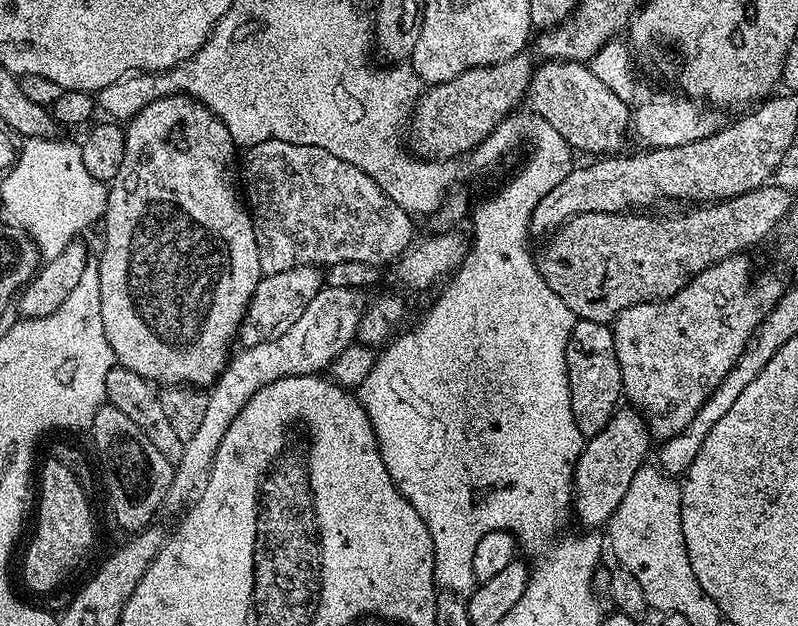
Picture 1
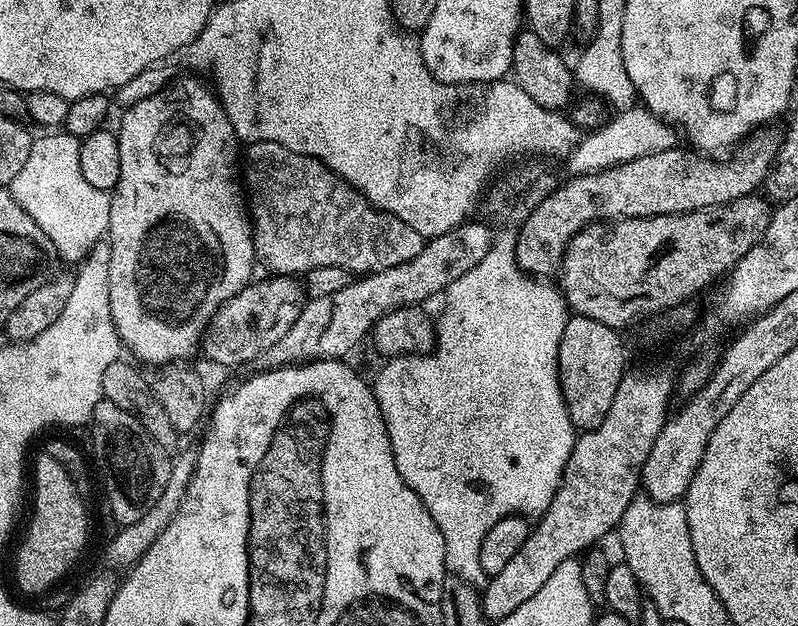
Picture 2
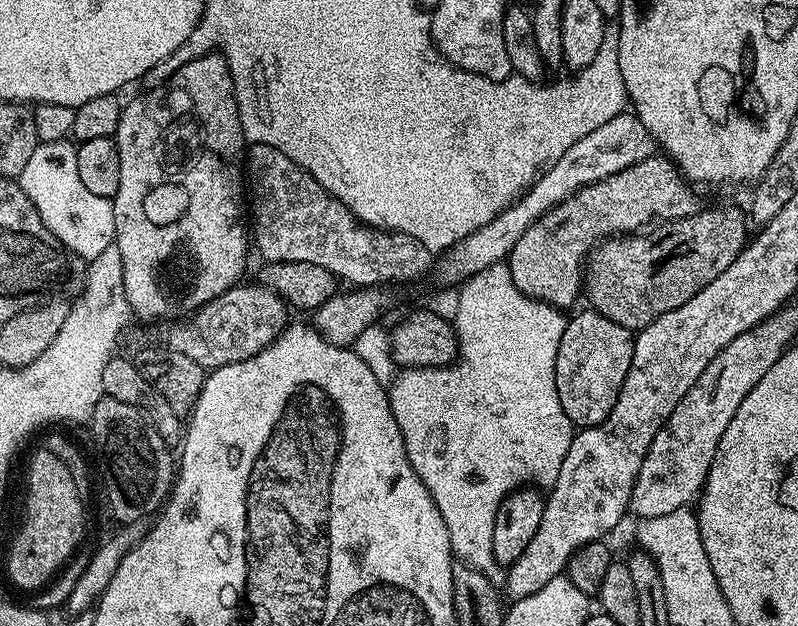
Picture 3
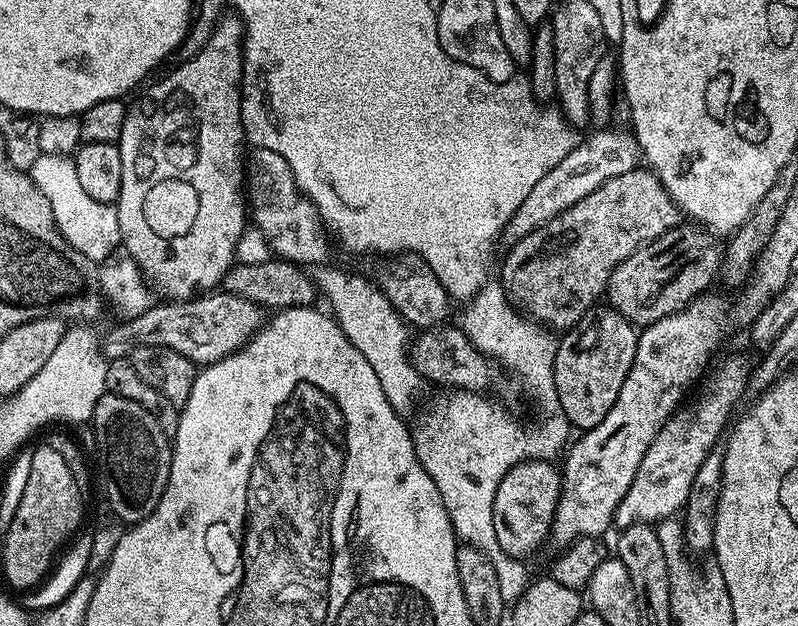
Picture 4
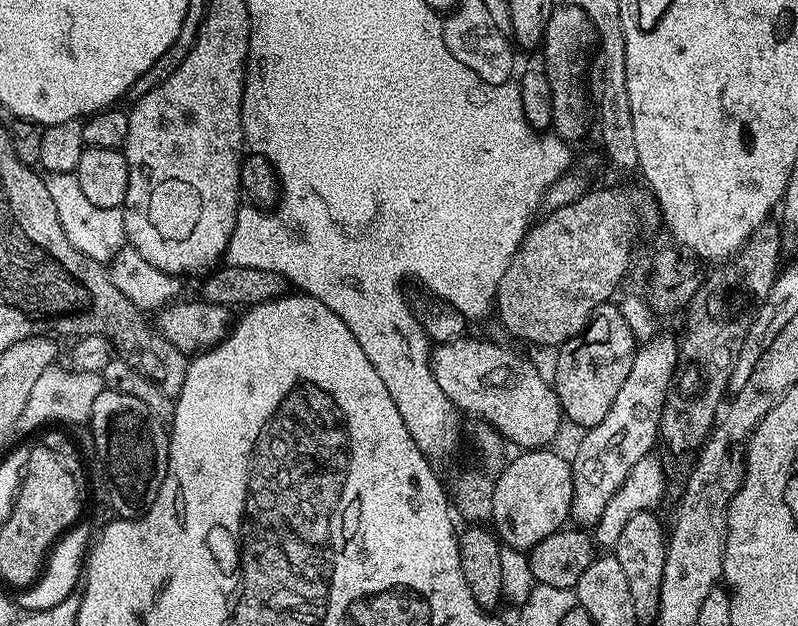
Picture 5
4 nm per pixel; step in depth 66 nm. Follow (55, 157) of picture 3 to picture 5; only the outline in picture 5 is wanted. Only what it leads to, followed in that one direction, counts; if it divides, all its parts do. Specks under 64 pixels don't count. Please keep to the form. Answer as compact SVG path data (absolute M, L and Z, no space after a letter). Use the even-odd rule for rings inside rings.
M58 172L47 177L50 198L54 198L54 206L58 210L58 222L62 222L62 230L66 230L66 238L86 258L94 258L99 264L107 265L125 247L124 213L120 208L99 208L94 206L82 194L82 186L78 186L75 175L71 172Z

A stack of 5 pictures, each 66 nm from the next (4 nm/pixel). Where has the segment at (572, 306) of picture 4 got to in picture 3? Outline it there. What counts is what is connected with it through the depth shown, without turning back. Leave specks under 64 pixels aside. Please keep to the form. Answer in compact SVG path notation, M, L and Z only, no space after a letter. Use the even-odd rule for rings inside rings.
M654 154L634 166L626 166L626 170L618 174L610 174L610 178L602 178L598 182L588 184L561 204L556 204L546 214L542 214L542 218L535 220L526 230L526 234L518 238L506 261L510 278L514 278L514 286L518 286L518 290L522 290L522 294L532 300L541 300L543 304L552 304L555 308L568 310L576 299L581 299L582 269L592 250L601 241L609 237L636 234L649 226L696 214L701 210L702 204L692 197L691 190L693 191L680 175L679 168L664 154Z

